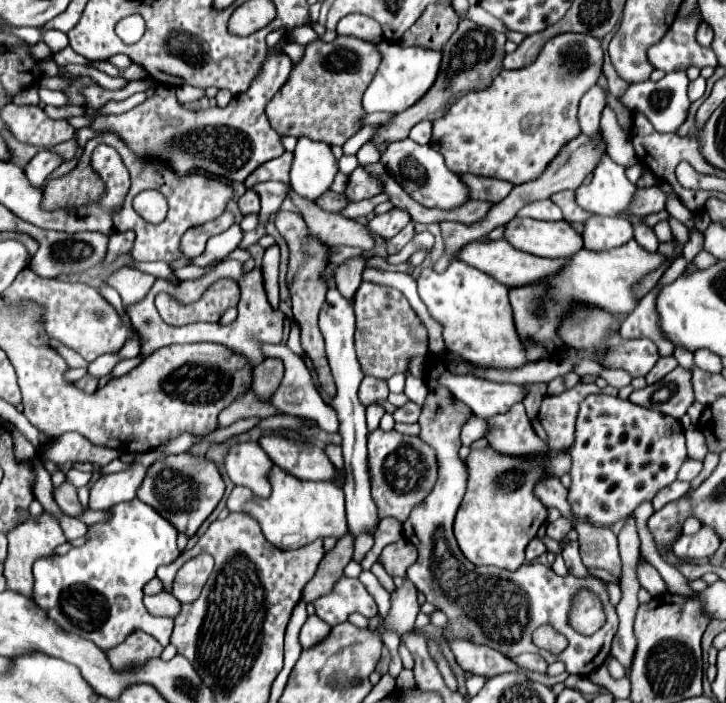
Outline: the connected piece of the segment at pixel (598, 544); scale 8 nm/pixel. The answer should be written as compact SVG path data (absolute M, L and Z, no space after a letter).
M579 523L579 547L585 567L601 567L621 577L621 557L617 549L617 537L609 527L595 527L589 523Z

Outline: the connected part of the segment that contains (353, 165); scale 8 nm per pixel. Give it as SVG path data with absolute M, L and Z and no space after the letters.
M343 155L339 159L339 171L345 175L351 175L357 169L357 157L355 155Z

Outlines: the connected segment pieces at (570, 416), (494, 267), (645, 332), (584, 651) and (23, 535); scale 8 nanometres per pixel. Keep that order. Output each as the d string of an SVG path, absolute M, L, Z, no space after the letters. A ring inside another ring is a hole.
M577 383L561 395L547 395L543 399L539 421L547 431L551 449L571 447L579 403L591 393L601 393L601 389L595 383Z
M497 239L497 241L489 241L489 243L481 243L481 241L473 241L473 243L467 243L459 255L457 255L459 261L487 273L489 277L497 279L499 283L507 285L507 287L513 287L513 285L525 285L525 283L533 283L533 281L539 281L547 275L553 275L557 273L561 267L563 267L563 259L541 259L541 257L535 257L531 253L523 253L523 251L517 251L513 249L505 239Z
M659 285L653 291L649 291L637 303L637 307L627 315L627 319L621 325L621 337L625 337L625 339L639 339L639 337L653 339L659 347L661 357L665 357L665 355L673 353L673 345L659 331L659 317L655 313L657 289L659 289Z
M369 267L365 269L363 279L385 283L403 291L403 295L411 301L411 307L417 309L417 315L421 317L428 332L427 361L429 365L427 365L425 383L429 387L429 393L427 393L427 399L423 403L421 417L419 417L419 425L421 425L419 437L437 451L439 479L437 479L435 489L429 493L429 497L413 509L411 517L403 525L405 539L409 539L417 547L417 553L419 553L417 561L407 569L409 579L417 585L417 589L427 597L429 603L437 605L437 609L441 609L449 617L449 633L453 633L453 637L457 635L461 639L473 639L475 643L489 645L491 649L497 649L505 657L513 657L521 653L537 653L547 663L553 663L559 659L565 663L567 673L585 675L585 677L591 675L599 665L603 665L605 657L609 655L611 641L619 629L619 619L617 619L615 607L609 603L607 587L603 585L601 579L591 577L591 575L575 577L567 573L565 577L561 577L553 573L551 567L541 565L541 563L529 563L529 565L523 563L519 569L507 571L499 567L477 567L463 557L453 537L453 519L467 489L467 465L459 457L459 447L461 447L459 433L461 433L461 427L473 417L473 411L461 401L457 401L445 387L437 385L437 377L441 377L441 373L447 373L447 371L453 373L455 357L447 353L447 347L441 337L441 325L427 311L425 303L421 301L417 293L417 283L409 273L387 273L387 271L377 271ZM583 587L595 591L601 597L605 615L607 615L605 627L601 627L597 633L589 637L579 635L567 623L571 599ZM545 623L549 623L557 633L567 637L569 647L561 655L551 655L545 649L539 649L531 643L531 633L539 625L545 625Z
M43 511L39 517L29 517L25 523L13 527L9 533L7 533L7 539L9 539L9 555L5 559L5 579L7 579L7 589L11 591L17 591L17 593L23 593L25 597L31 597L33 593L33 573L31 573L31 565L35 559L39 557L49 557L53 555L55 547L65 543L65 535L59 527L59 521L57 517L53 517L51 513Z

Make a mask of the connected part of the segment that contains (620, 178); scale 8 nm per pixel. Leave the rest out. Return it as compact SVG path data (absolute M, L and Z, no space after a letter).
M601 155L593 171L593 181L575 191L575 201L589 213L619 217L629 207L635 191L637 185L627 181L625 167L611 161L609 155Z

